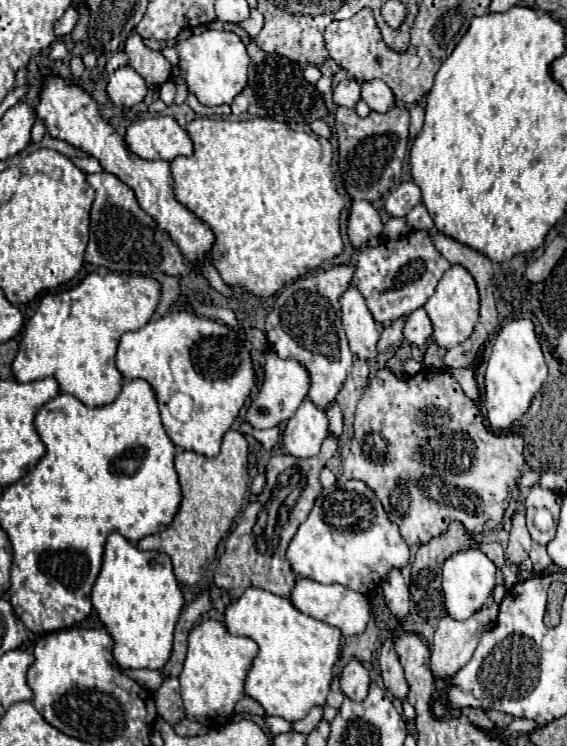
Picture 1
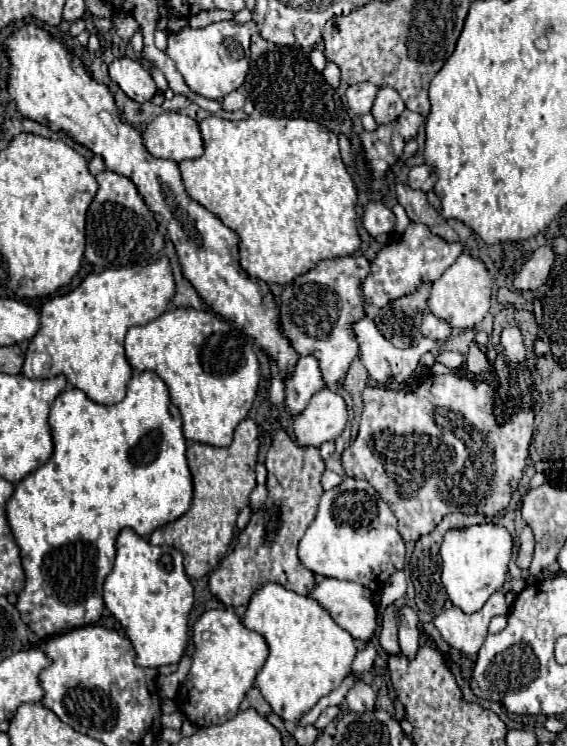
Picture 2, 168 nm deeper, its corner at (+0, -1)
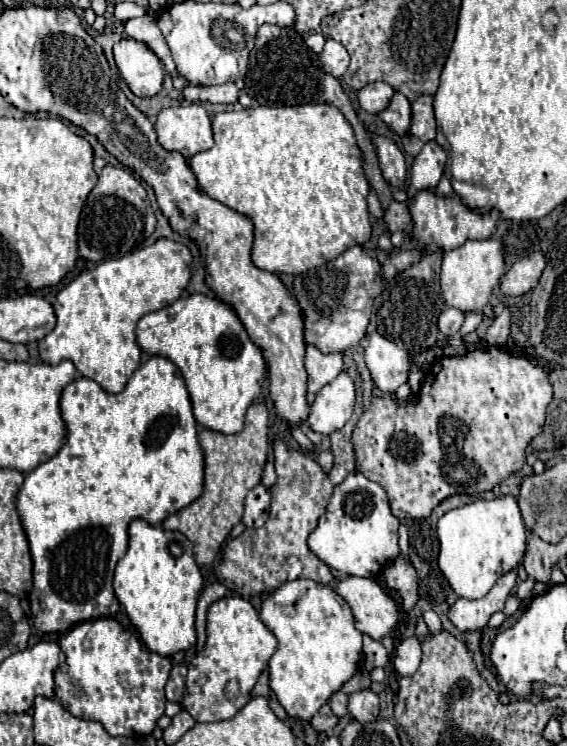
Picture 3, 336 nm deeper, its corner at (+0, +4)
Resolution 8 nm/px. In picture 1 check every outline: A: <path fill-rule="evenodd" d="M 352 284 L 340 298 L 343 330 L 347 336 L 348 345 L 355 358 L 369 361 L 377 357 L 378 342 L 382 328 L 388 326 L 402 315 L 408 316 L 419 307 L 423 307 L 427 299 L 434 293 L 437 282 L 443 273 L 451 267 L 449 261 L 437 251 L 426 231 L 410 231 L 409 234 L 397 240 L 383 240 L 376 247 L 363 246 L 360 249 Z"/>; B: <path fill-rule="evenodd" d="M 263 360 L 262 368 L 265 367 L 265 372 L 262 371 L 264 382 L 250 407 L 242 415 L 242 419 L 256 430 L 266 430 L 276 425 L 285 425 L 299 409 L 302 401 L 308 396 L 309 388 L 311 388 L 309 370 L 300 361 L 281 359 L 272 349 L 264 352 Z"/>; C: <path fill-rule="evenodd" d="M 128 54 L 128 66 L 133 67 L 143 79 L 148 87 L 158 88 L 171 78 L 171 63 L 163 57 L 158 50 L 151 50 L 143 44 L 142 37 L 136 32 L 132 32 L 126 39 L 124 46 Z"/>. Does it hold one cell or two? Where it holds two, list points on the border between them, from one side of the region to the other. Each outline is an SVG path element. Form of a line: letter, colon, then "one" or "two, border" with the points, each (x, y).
A: two, border (352, 283), (364, 299), (372, 316), (382, 327)
B: one
C: one

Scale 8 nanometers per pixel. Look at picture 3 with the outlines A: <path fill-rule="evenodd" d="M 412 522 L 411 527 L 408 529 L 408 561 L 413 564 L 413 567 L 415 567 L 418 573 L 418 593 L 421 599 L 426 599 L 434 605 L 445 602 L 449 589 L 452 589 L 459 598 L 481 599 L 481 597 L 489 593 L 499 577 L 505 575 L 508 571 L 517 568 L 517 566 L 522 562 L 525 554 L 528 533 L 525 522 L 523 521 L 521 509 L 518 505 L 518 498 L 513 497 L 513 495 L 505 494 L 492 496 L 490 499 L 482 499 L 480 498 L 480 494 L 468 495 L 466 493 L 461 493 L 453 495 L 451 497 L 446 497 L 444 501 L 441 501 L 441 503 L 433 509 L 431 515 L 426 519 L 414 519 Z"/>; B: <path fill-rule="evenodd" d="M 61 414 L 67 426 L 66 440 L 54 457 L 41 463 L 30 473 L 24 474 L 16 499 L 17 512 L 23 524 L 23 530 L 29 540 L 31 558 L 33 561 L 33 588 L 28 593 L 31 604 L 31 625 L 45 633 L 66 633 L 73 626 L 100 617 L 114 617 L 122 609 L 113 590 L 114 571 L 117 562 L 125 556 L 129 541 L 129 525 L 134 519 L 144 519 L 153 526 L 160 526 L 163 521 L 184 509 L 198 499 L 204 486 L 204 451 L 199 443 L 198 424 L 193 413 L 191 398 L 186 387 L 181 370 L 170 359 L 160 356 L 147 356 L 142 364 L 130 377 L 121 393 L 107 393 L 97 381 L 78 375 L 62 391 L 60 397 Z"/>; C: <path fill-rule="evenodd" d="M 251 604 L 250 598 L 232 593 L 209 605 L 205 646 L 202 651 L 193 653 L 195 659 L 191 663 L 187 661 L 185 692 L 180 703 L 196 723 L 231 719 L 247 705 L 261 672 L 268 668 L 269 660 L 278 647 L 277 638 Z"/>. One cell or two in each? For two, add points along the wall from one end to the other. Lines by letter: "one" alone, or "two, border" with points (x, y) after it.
A: two, border (479, 498), (447, 510), (436, 524), (437, 565), (450, 588)
B: one
C: one

